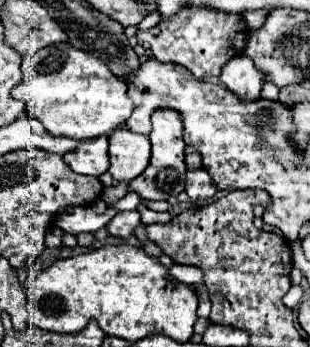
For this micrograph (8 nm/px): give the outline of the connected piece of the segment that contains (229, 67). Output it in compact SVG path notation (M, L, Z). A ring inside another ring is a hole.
M245 55L233 57L219 75L221 83L235 93L243 101L255 101L259 99L261 87L263 87L263 73L255 69L251 59Z

